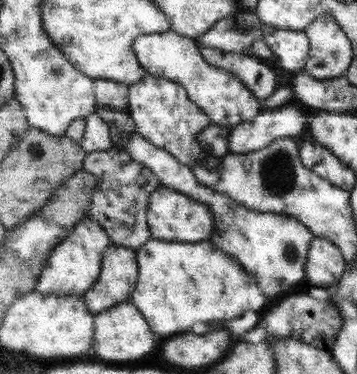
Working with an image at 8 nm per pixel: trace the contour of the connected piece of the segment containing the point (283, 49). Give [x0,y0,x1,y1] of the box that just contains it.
[262,27,310,71]

